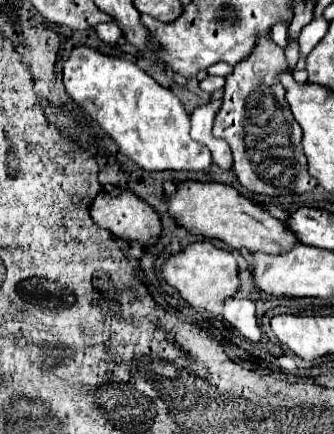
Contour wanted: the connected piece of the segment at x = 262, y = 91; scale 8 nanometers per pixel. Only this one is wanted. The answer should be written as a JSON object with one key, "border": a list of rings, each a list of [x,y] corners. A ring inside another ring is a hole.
{"border":[[[258,38],[254,54],[234,66],[234,72],[226,76],[224,86],[224,102],[220,112],[214,118],[214,136],[228,142],[234,154],[234,172],[238,182],[252,194],[266,196],[286,196],[286,194],[304,194],[318,186],[314,178],[308,174],[308,162],[302,154],[302,128],[294,120],[288,102],[284,98],[284,88],[278,80],[280,72],[288,72],[284,50],[274,44],[270,38]]]}

